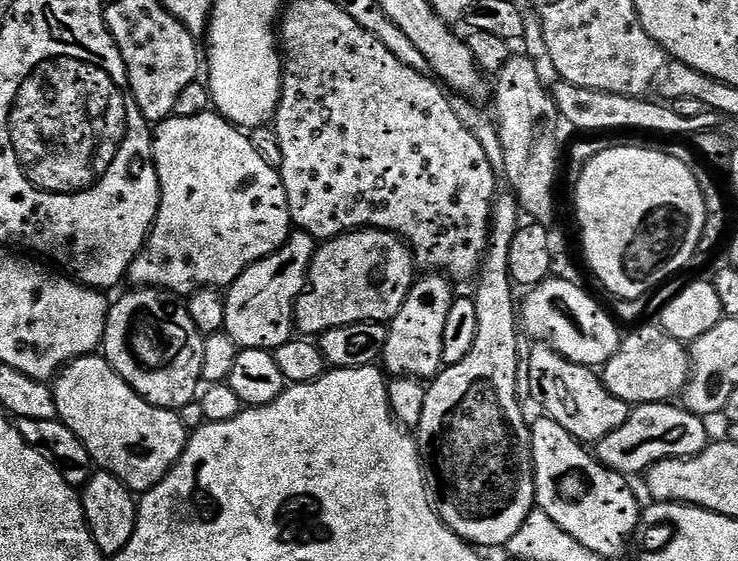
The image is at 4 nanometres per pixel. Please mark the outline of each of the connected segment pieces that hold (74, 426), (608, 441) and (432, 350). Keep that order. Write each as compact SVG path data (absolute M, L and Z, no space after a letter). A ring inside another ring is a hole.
M93 354L78 357L64 365L54 380L56 414L86 446L97 469L114 474L133 494L150 491L178 462L188 445L189 429L184 427L179 415L170 408L156 408L149 400L143 400L135 390L111 366L103 355Z
M672 402L662 404L638 404L629 411L626 422L618 426L606 438L594 446L594 455L611 472L620 472L629 478L647 473L663 460L683 460L685 456L697 456L708 447L710 437L703 419L683 406Z
M424 274L415 281L402 302L402 310L388 324L388 337L382 357L382 368L392 378L415 378L428 382L441 371L442 333L446 330L446 318L454 299L453 285L443 274Z

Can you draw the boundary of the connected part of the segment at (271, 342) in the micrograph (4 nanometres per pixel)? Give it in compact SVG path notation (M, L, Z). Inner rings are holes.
M299 230L293 231L289 235L288 242L282 245L279 250L251 264L233 284L228 285L224 298L226 302L224 332L236 343L237 349L253 348L266 352L293 339L296 322L296 299L308 287L308 271L317 247L318 241L310 234Z

